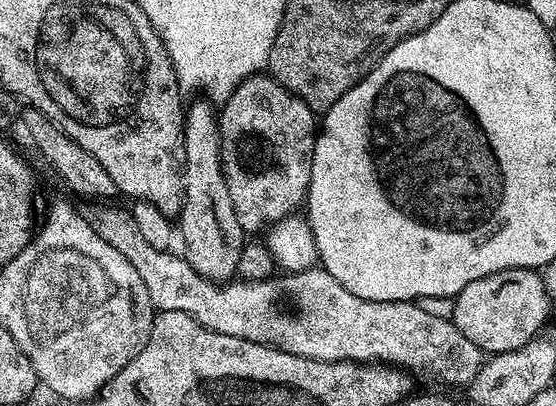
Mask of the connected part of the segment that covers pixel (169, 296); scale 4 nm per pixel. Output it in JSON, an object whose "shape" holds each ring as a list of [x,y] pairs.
{"shape":[[[109,201],[86,203],[89,204],[80,208],[81,215],[111,249],[131,261],[143,285],[147,285],[147,297],[151,297],[151,305],[157,311],[187,313],[187,317],[215,333],[266,343],[308,359],[388,363],[414,372],[429,367],[435,378],[453,387],[464,388],[479,373],[482,351],[459,333],[452,319],[431,317],[420,302],[380,303],[355,297],[355,293],[343,289],[331,273],[317,265],[308,271],[281,273],[272,279],[217,284],[195,273],[182,256],[152,247],[143,238],[132,210],[112,207]]]}

